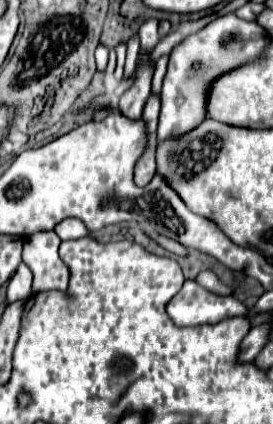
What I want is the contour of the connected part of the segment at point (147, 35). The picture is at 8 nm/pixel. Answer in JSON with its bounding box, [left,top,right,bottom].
[138,18,160,50]

